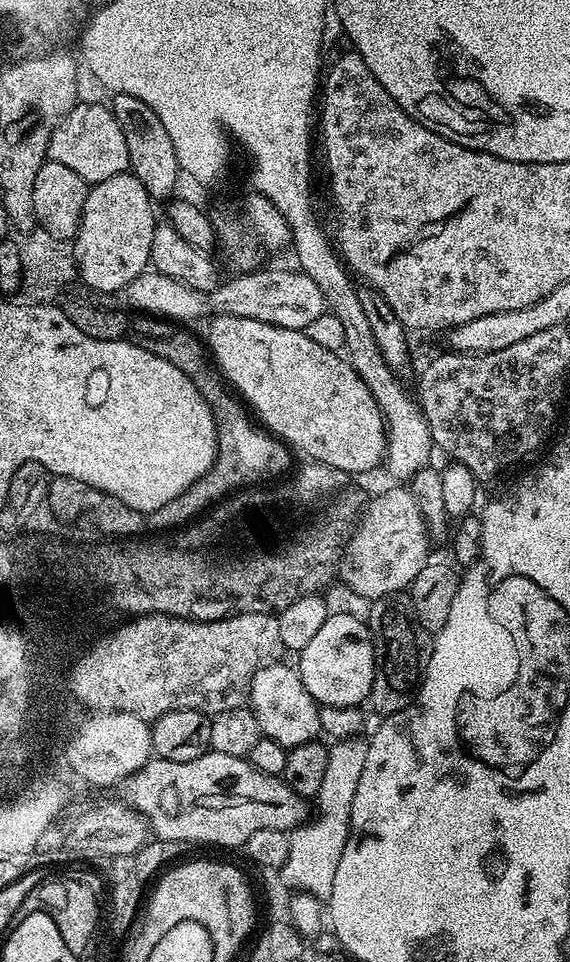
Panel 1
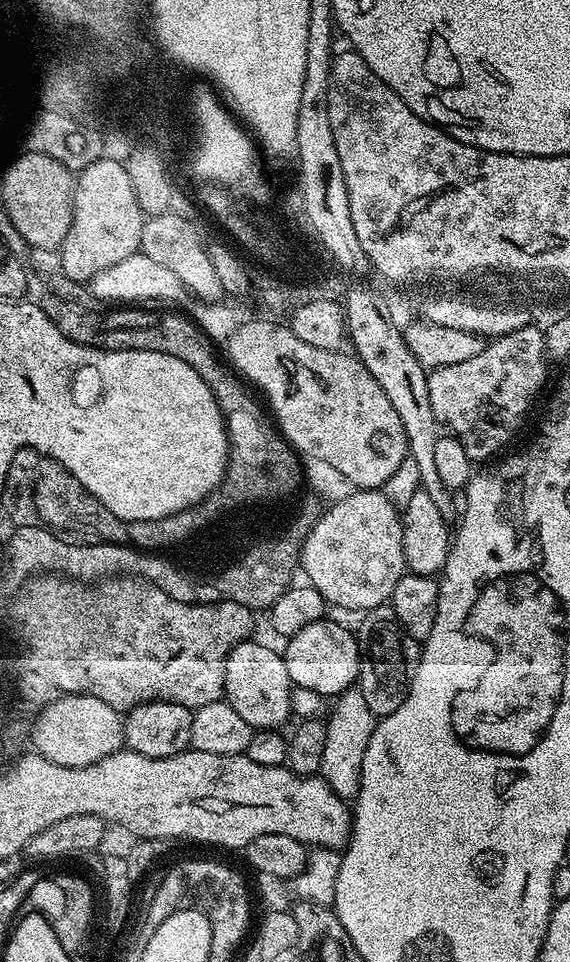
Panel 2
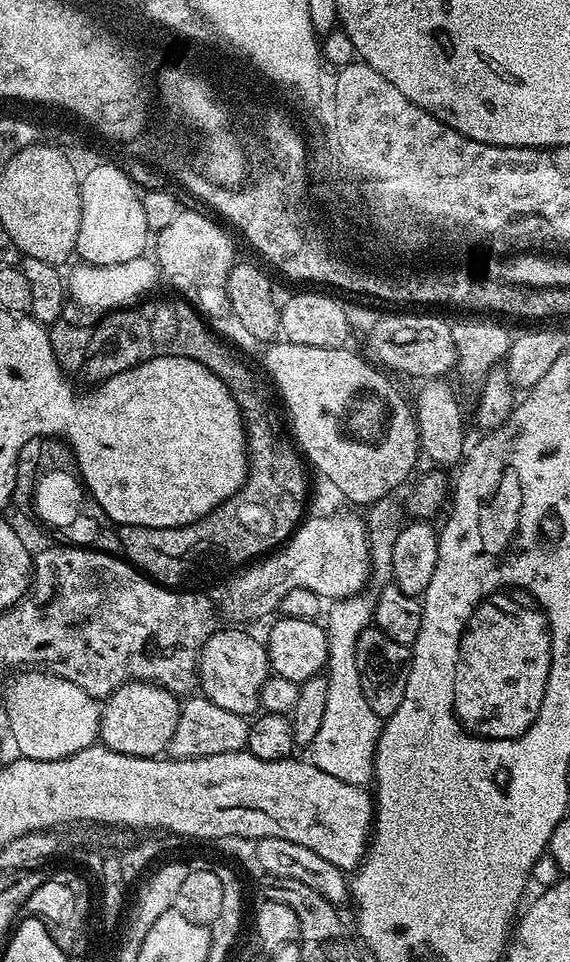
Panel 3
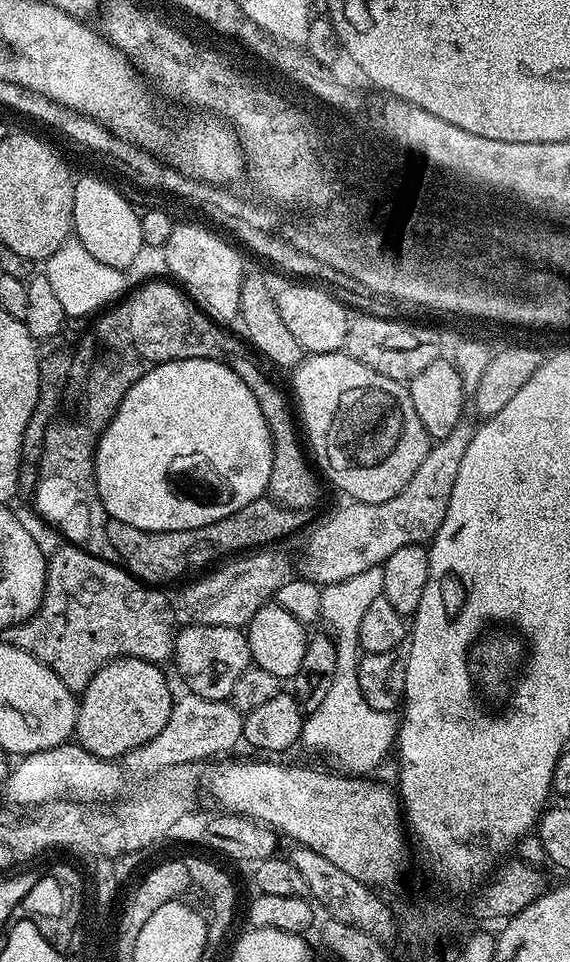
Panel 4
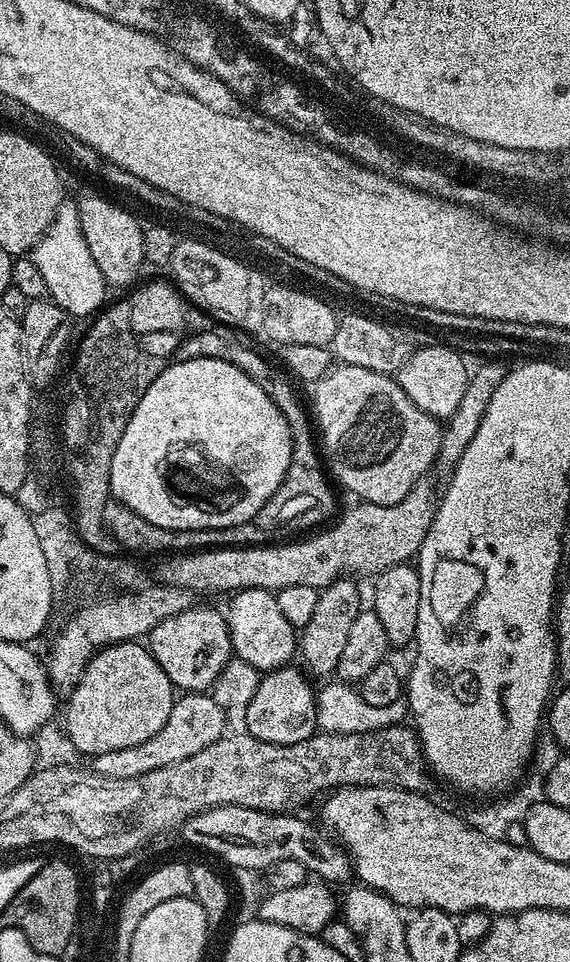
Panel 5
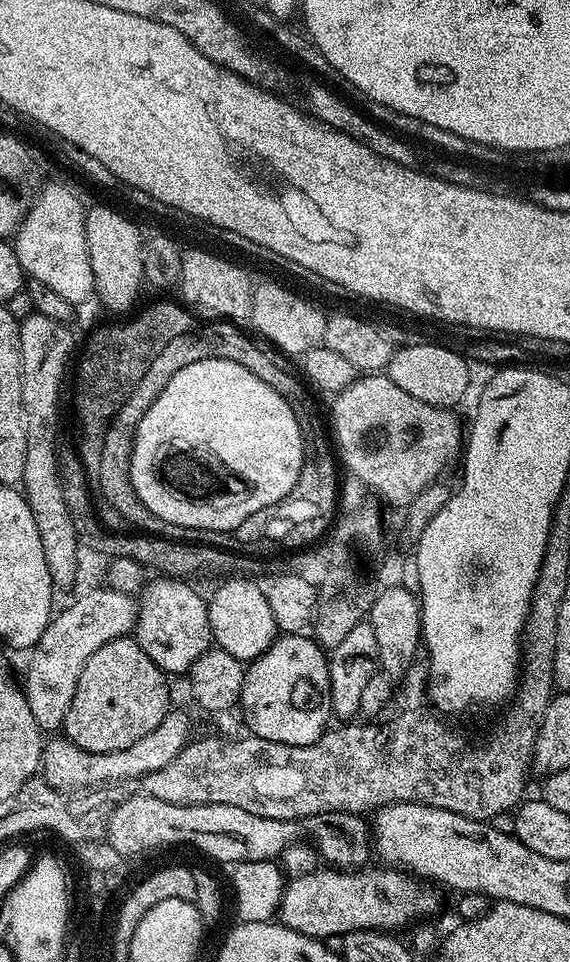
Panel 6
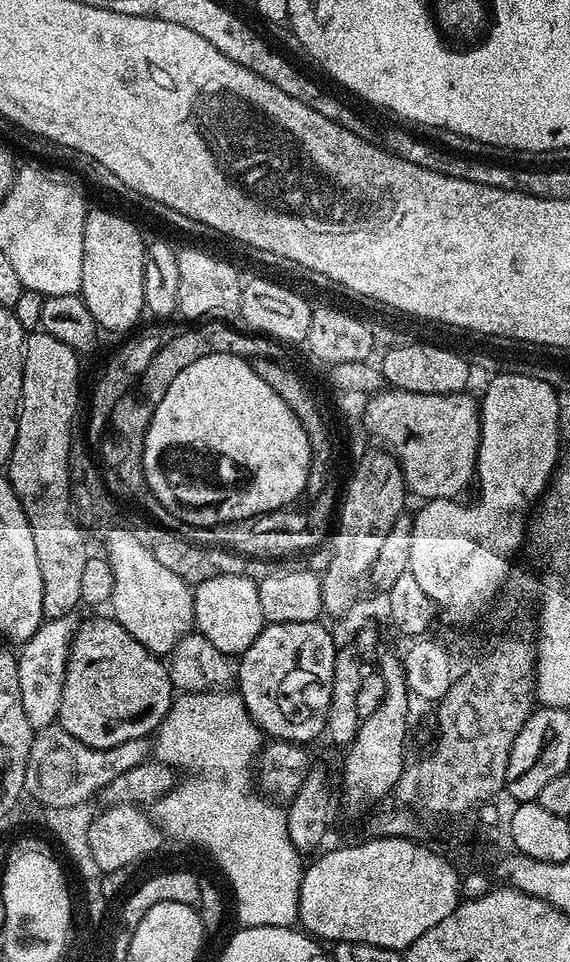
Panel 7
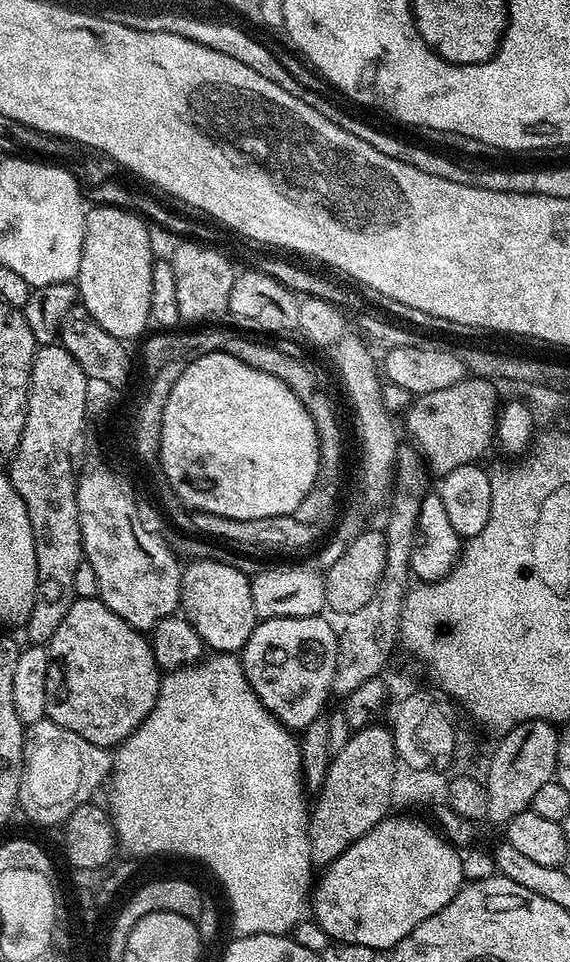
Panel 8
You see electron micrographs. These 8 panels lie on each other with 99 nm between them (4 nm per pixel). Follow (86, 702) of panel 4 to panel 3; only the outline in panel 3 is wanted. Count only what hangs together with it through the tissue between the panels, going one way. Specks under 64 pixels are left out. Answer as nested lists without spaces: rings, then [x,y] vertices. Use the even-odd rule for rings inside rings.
[[[132,680],[103,701],[100,710],[99,743],[127,756],[159,757],[167,749],[170,738],[174,738],[174,726],[178,726],[180,705],[181,701],[159,684]]]

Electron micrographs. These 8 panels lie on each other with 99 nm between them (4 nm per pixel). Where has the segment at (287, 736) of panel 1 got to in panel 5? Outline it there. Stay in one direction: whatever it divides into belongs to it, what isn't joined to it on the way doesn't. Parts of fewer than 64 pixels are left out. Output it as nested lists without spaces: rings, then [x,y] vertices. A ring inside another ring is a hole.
[[[199,606],[174,614],[154,626],[146,637],[146,647],[158,666],[166,670],[166,678],[170,678],[173,689],[184,694],[207,693],[234,656],[225,613]]]

